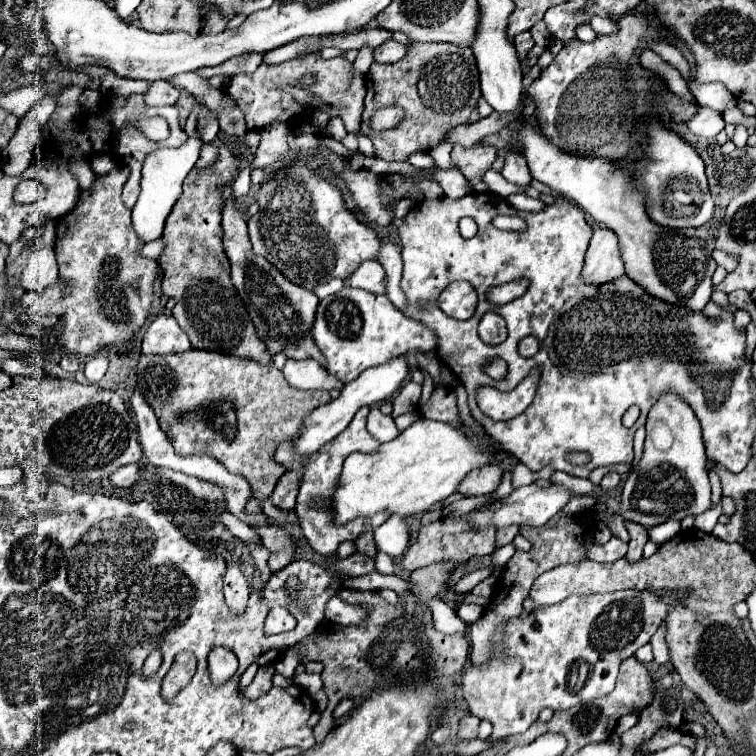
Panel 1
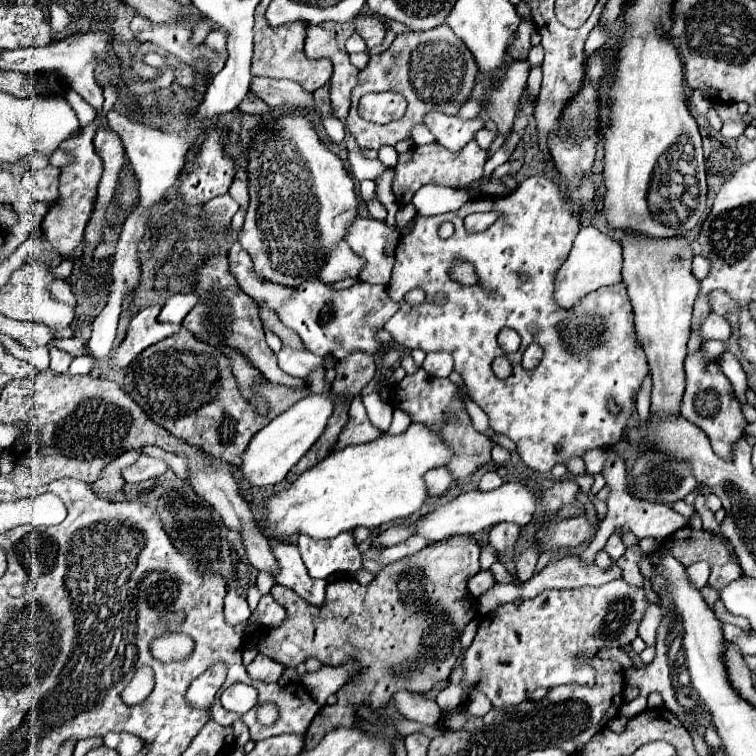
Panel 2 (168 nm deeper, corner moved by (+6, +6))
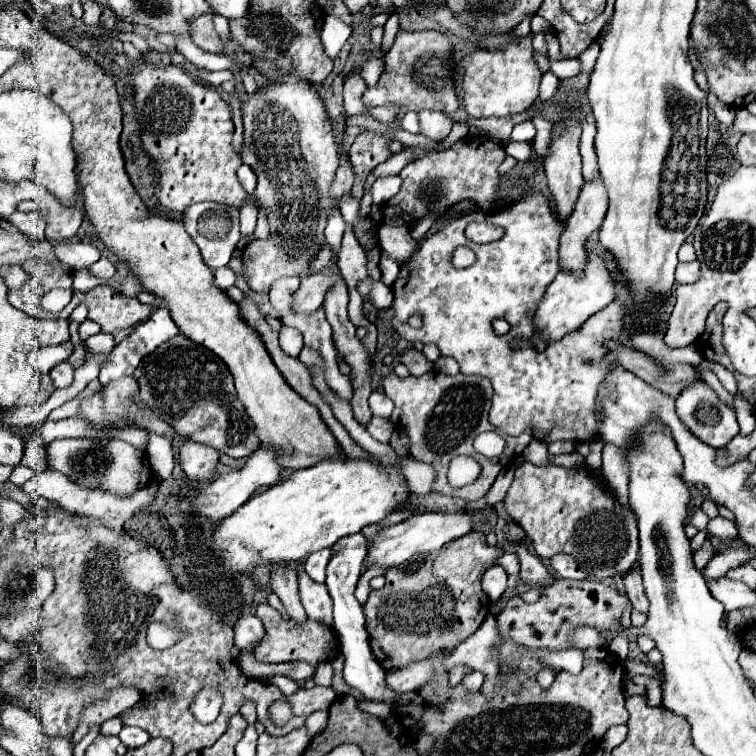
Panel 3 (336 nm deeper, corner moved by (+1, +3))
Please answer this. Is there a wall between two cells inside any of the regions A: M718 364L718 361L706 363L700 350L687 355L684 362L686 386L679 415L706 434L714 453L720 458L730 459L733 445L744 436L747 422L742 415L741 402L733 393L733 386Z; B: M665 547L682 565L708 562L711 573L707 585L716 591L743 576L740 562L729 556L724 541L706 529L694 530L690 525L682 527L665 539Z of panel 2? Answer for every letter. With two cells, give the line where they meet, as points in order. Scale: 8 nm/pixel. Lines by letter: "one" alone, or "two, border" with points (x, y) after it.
A: one
B: one

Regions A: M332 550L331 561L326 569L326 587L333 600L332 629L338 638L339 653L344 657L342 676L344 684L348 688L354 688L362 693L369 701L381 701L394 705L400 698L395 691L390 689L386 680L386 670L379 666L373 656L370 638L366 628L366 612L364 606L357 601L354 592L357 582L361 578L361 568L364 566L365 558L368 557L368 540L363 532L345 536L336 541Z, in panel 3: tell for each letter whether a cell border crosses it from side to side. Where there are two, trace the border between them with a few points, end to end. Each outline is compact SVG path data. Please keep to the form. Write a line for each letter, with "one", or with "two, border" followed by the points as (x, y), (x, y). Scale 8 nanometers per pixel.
A: one

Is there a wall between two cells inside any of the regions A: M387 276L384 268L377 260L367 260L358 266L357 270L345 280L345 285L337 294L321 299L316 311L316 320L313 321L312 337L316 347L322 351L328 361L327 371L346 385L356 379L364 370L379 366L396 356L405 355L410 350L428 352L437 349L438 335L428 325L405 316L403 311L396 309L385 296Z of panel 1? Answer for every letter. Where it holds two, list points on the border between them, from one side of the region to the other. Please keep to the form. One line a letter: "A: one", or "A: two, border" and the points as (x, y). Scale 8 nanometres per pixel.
A: two, border (345, 285), (349, 284), (366, 289), (372, 293), (384, 294)

